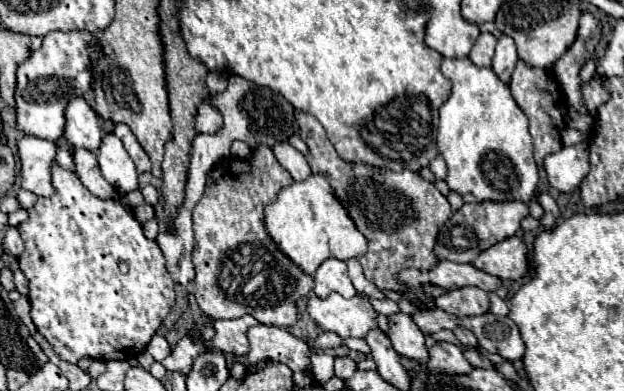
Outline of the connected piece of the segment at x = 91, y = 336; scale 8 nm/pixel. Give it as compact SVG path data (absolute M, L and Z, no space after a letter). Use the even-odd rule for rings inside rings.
M53 164L53 170L51 170L51 184L55 188L53 196L49 198L39 198L35 202L33 208L29 208L29 218L25 222L21 222L17 226L23 242L25 242L25 252L19 256L19 268L21 272L25 274L25 278L29 280L29 302L31 302L31 318L33 318L33 324L37 326L37 330L55 346L55 352L67 360L67 362L73 362L77 364L81 358L89 356L89 358L99 358L99 360L131 360L131 358L137 358L149 344L151 336L159 330L163 318L169 314L169 310L175 306L175 282L169 278L169 272L165 268L165 258L157 246L155 240L147 240L143 230L141 230L141 224L139 220L133 216L131 208L129 206L123 206L121 202L113 200L113 198L107 198L107 200L101 200L97 196L93 196L77 178L75 172L71 170L65 170L61 168L59 164ZM119 262L125 262L129 266L127 274L123 274L119 270Z

